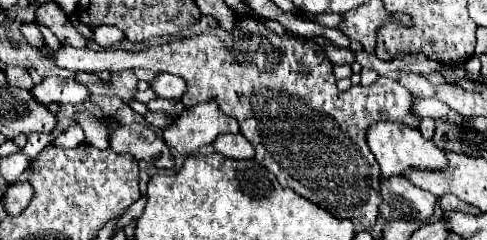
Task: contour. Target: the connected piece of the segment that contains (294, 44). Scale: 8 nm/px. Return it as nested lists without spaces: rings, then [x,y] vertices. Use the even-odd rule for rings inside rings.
[[[244,18],[242,24],[238,24],[236,28],[240,30],[226,32],[226,34],[222,28],[214,28],[200,36],[154,46],[142,52],[128,52],[128,50],[114,50],[114,48],[78,50],[62,44],[58,50],[50,50],[48,44],[36,50],[42,58],[68,70],[84,70],[84,72],[98,74],[98,72],[120,72],[126,68],[148,68],[156,72],[170,72],[182,76],[188,82],[188,88],[182,98],[184,106],[190,108],[198,102],[208,102],[210,98],[216,98],[220,110],[240,122],[240,132],[256,150],[256,162],[266,166],[278,178],[280,186],[292,188],[294,192],[322,206],[336,218],[350,218],[364,224],[374,224],[378,216],[378,206],[382,202],[380,166],[374,154],[370,152],[370,148],[366,146],[366,130],[370,124],[378,120],[392,120],[418,128],[420,118],[416,118],[410,112],[410,102],[412,102],[410,92],[388,76],[380,76],[372,86],[352,86],[350,90],[340,92],[332,76],[332,64],[316,44],[302,42],[300,36],[294,36],[290,32],[288,38],[280,38],[250,18]],[[236,52],[278,52],[280,58],[276,62],[266,60],[264,68],[260,68],[256,62],[250,60],[240,62],[236,58]]]

